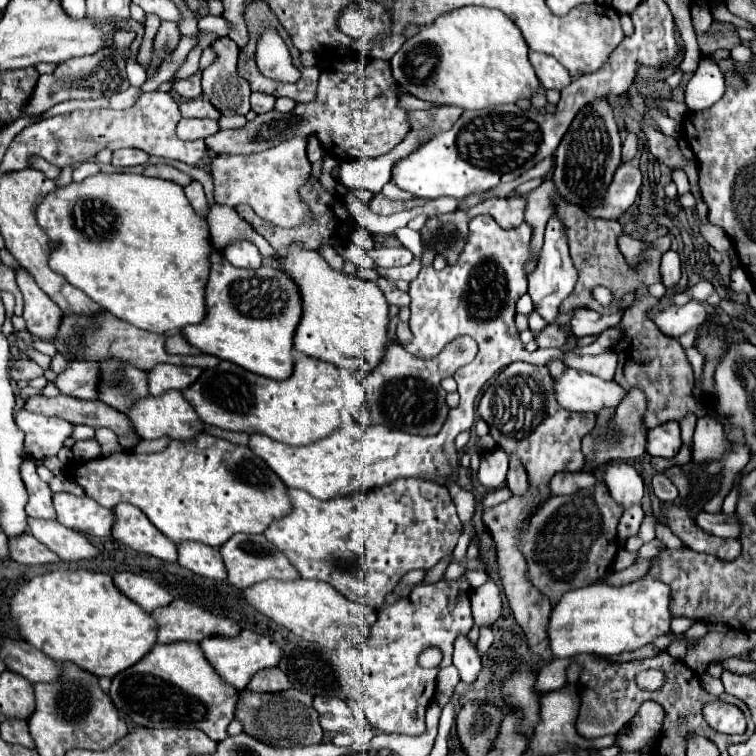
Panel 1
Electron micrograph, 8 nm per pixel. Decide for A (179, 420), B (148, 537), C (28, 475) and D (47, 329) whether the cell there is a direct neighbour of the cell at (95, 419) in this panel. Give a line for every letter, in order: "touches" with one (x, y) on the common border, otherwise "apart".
A: touches (129, 421)
B: apart
C: apart
D: apart

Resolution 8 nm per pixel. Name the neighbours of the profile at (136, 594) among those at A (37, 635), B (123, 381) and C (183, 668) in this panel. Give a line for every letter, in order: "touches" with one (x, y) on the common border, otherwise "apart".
A: touches (127, 597)
B: apart
C: apart

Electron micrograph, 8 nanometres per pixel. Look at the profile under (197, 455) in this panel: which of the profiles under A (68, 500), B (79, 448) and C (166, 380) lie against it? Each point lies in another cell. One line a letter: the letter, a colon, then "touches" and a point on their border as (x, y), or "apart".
A: touches (98, 502)
B: touches (88, 460)
C: apart

